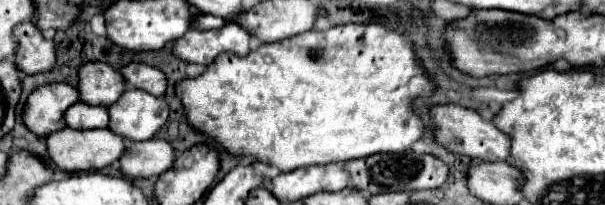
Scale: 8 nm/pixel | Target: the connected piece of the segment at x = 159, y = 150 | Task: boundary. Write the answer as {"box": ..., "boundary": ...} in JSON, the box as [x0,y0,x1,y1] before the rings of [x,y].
{"box":[120,139,174,177],"boundary":[[[164,139],[130,141],[128,155],[120,159],[122,173],[128,177],[158,177],[168,171],[174,163],[174,149]]]}

